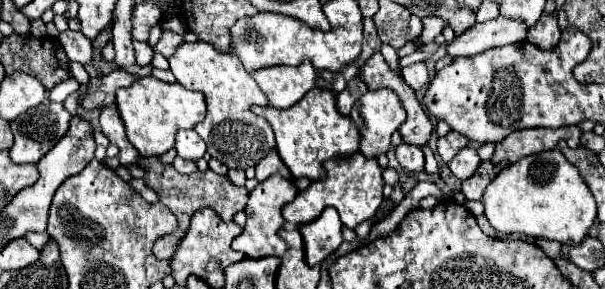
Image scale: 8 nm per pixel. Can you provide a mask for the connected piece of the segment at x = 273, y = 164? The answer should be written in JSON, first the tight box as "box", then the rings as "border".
{"box":[256,151,292,181],"border":[[[270,151],[270,153],[262,159],[262,163],[258,163],[258,167],[256,167],[256,179],[258,179],[258,181],[264,181],[264,179],[268,179],[270,175],[276,175],[276,173],[282,175],[284,179],[292,179],[288,167],[282,163],[282,159],[278,157],[278,153],[276,153],[276,151]]]}

